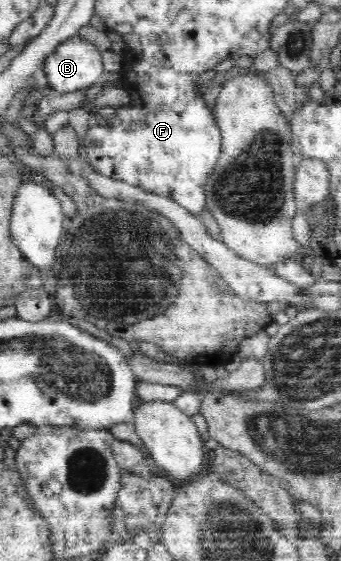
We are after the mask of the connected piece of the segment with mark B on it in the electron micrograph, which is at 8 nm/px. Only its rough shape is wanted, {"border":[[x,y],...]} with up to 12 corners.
{"border":[[78,34],[43,62],[57,93],[90,88],[105,72],[95,44]]}

